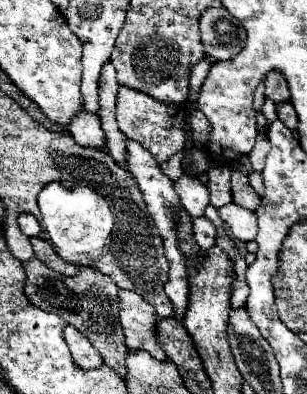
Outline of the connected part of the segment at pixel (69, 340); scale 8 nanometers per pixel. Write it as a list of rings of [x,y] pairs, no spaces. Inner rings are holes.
[[[64,326],[62,334],[64,334],[64,340],[78,366],[82,366],[86,370],[102,366],[102,356],[98,354],[98,350],[94,350],[94,346],[90,346],[88,338],[82,332],[78,332],[74,326]]]

